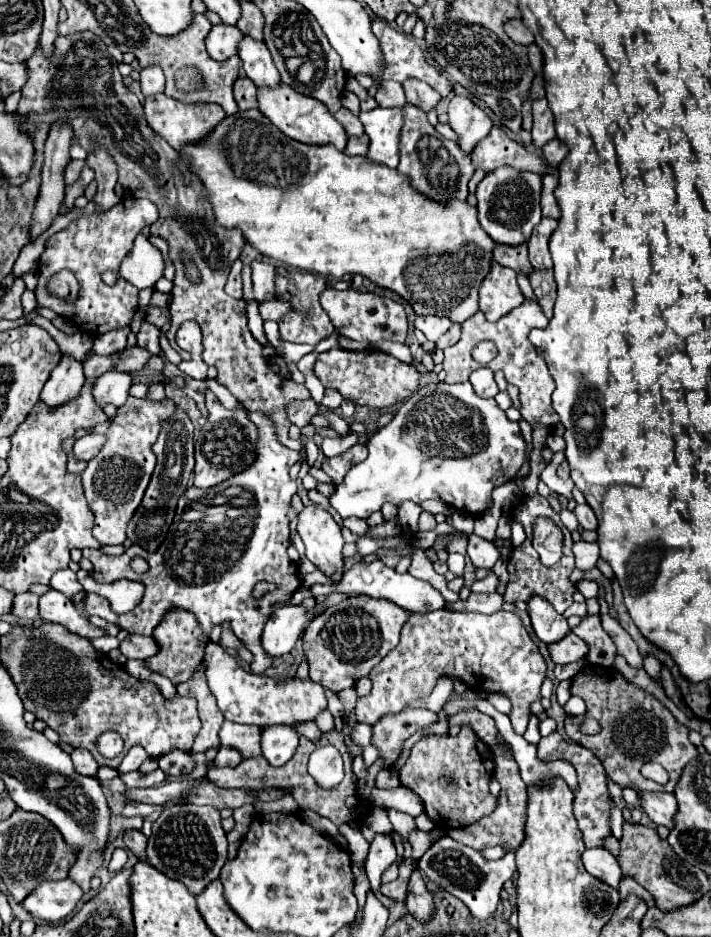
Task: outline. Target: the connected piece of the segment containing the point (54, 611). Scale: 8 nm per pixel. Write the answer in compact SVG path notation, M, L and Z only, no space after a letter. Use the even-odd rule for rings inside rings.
M49 589L45 595L39 597L39 617L49 623L59 623L71 633L77 633L87 639L103 635L101 629L93 627L87 617L63 593L55 589Z

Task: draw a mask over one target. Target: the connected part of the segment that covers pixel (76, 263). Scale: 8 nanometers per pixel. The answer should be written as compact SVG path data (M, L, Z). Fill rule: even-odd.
M129 197L125 203L115 205L111 211L101 213L101 215L85 215L77 221L73 221L67 229L51 235L47 239L45 251L41 255L41 265L39 267L39 283L37 283L37 305L53 309L55 313L77 321L77 327L87 331L89 335L101 335L111 329L127 327L137 311L137 295L139 289L127 279L119 275L119 265L127 251L133 245L133 239L137 233L143 229L151 227L159 219L157 207L149 199L135 199ZM69 269L75 273L79 281L79 295L75 301L59 299L51 295L49 291L49 281L53 271L63 271ZM105 271L115 271L117 273L117 283L107 285L101 275Z

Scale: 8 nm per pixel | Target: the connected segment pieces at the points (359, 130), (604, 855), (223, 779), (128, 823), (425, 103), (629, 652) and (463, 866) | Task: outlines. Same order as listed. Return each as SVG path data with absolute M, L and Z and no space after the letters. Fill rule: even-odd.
M341 107L341 109L335 113L335 119L345 127L347 135L355 135L355 137L361 137L361 135L363 135L363 125L361 125L359 117L353 115L349 109Z
M605 847L585 849L583 865L585 865L587 873L591 873L593 877L597 877L603 883L607 883L607 885L617 889L617 885L621 881L621 869L619 869L617 859Z
M355 711L343 721L343 729L333 729L329 733L323 733L319 741L311 741L307 737L301 737L299 739L299 747L297 747L297 753L293 755L291 761L287 761L283 767L271 767L271 763L267 763L267 759L263 757L255 757L255 759L243 759L237 767L211 767L211 771L207 771L207 777L217 783L219 787L239 787L239 789L249 789L249 791L261 791L261 789L267 789L267 787L273 787L273 789L287 789L291 791L293 799L297 801L297 805L301 809L311 809L323 817L329 817L337 827L341 825L355 825L355 827L361 827L365 823L365 815L367 815L367 809L365 809L365 801L363 801L363 795L359 791L359 783L355 781L355 775L353 775L353 757L349 755L345 743L343 743L343 737L349 735L353 731L353 727L357 725L357 719L355 719ZM321 745L335 745L339 749L339 753L343 755L343 761L345 761L345 779L333 787L333 789L321 789L317 787L317 783L313 781L313 777L307 773L307 761L309 761L309 755L321 747ZM347 797L355 797L357 799L357 805L355 807L347 807L345 799Z
M113 815L113 817L111 817L111 835L109 835L109 843L115 839L115 835L117 835L119 831L141 830L142 825L143 816L141 815L132 817Z
M407 79L403 83L403 89L407 95L407 101L423 111L429 111L431 107L435 107L441 99L441 95L437 91L433 91L427 83L423 83L419 79Z
M601 615L601 623L603 623L603 629L609 633L609 637L613 639L613 643L617 645L617 651L627 659L627 663L635 669L643 669L643 655L639 653L631 635L609 615Z
M443 837L443 841L435 843L421 859L419 859L419 869L433 881L437 883L443 891L451 893L453 897L461 899L469 911L473 913L475 919L479 921L487 921L491 917L495 917L497 905L499 905L499 893L501 887L507 879L511 879L517 873L517 863L515 863L515 855L507 853L505 857L497 859L497 861L489 861L485 857L481 857L479 851L461 845L459 841L451 839L451 837Z

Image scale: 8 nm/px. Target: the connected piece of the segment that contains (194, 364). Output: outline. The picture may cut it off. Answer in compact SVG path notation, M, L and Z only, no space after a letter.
M201 355L193 357L191 361L183 361L183 373L189 377L201 377L203 379L207 375L207 365L203 363Z

